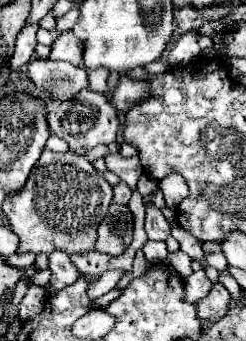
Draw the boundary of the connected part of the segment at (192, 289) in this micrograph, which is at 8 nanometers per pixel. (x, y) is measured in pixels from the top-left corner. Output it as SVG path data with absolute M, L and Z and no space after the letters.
M195 271L193 275L189 275L185 289L187 301L199 301L207 295L207 291L211 291L211 281L207 279L205 271Z

